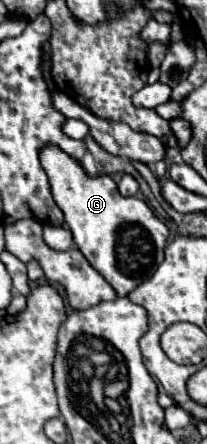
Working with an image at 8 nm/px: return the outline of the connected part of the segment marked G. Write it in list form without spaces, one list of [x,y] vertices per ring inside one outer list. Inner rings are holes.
[[[47,145],[41,151],[41,165],[47,171],[55,203],[65,213],[65,223],[85,259],[113,285],[119,297],[129,295],[141,281],[153,275],[163,261],[169,229],[153,215],[143,199],[123,197],[109,175],[89,177],[83,167],[61,149]]]

